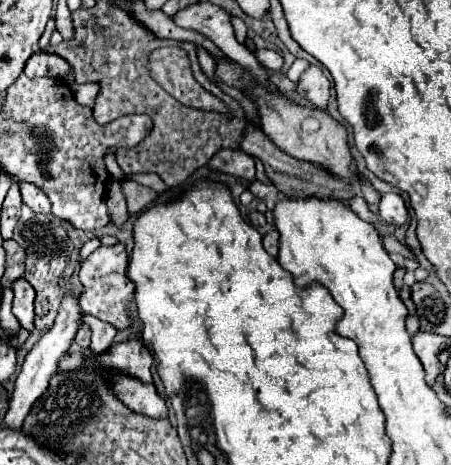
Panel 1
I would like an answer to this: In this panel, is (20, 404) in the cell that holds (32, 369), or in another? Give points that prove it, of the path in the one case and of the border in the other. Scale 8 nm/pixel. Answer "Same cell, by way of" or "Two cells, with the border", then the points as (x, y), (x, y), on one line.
Same cell, by way of (23, 387)

